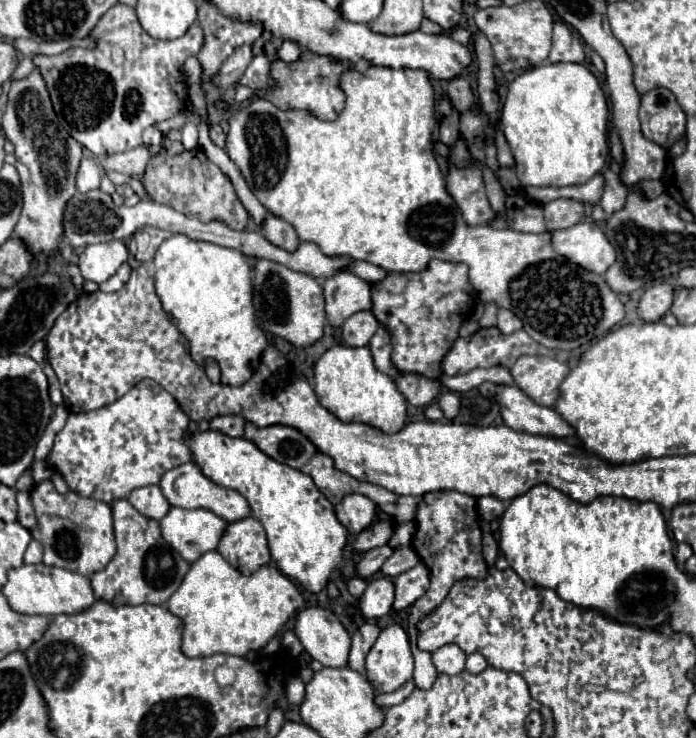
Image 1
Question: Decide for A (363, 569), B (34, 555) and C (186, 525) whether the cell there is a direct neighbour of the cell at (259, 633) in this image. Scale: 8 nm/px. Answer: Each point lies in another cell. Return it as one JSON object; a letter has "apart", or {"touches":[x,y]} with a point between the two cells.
{"A":"apart","B":"apart","C":{"touches":[202,555]}}

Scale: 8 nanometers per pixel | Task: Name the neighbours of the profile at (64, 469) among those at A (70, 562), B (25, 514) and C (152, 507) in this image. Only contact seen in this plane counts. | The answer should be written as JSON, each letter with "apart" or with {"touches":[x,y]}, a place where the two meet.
{"A":{"touches":[89,497]},"B":"apart","C":{"touches":[141,487]}}

